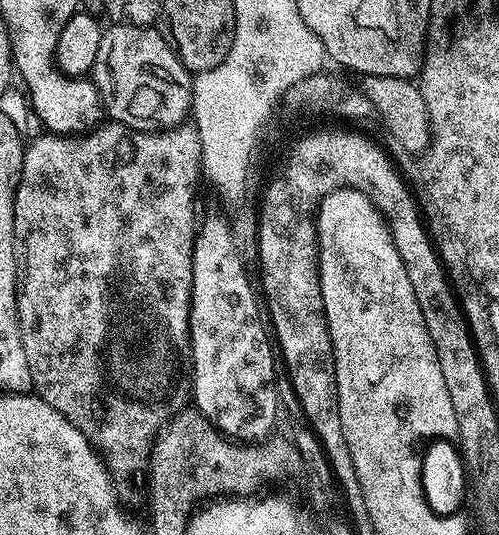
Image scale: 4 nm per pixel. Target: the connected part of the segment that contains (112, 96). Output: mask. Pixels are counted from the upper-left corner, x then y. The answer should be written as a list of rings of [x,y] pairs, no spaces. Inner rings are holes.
[[[106,25],[101,31],[99,50],[95,52],[91,81],[101,97],[104,113],[132,130],[176,126],[193,105],[190,71],[177,59],[157,28]]]

